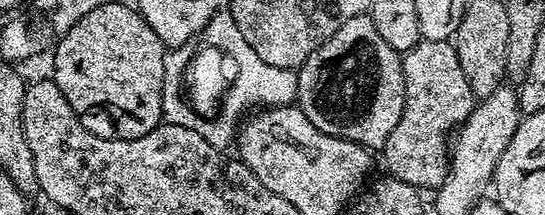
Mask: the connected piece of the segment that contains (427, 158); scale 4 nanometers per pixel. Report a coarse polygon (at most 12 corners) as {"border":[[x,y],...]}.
{"border":[[451,42],[402,59],[407,99],[381,148],[420,192],[449,173],[477,99]]}

